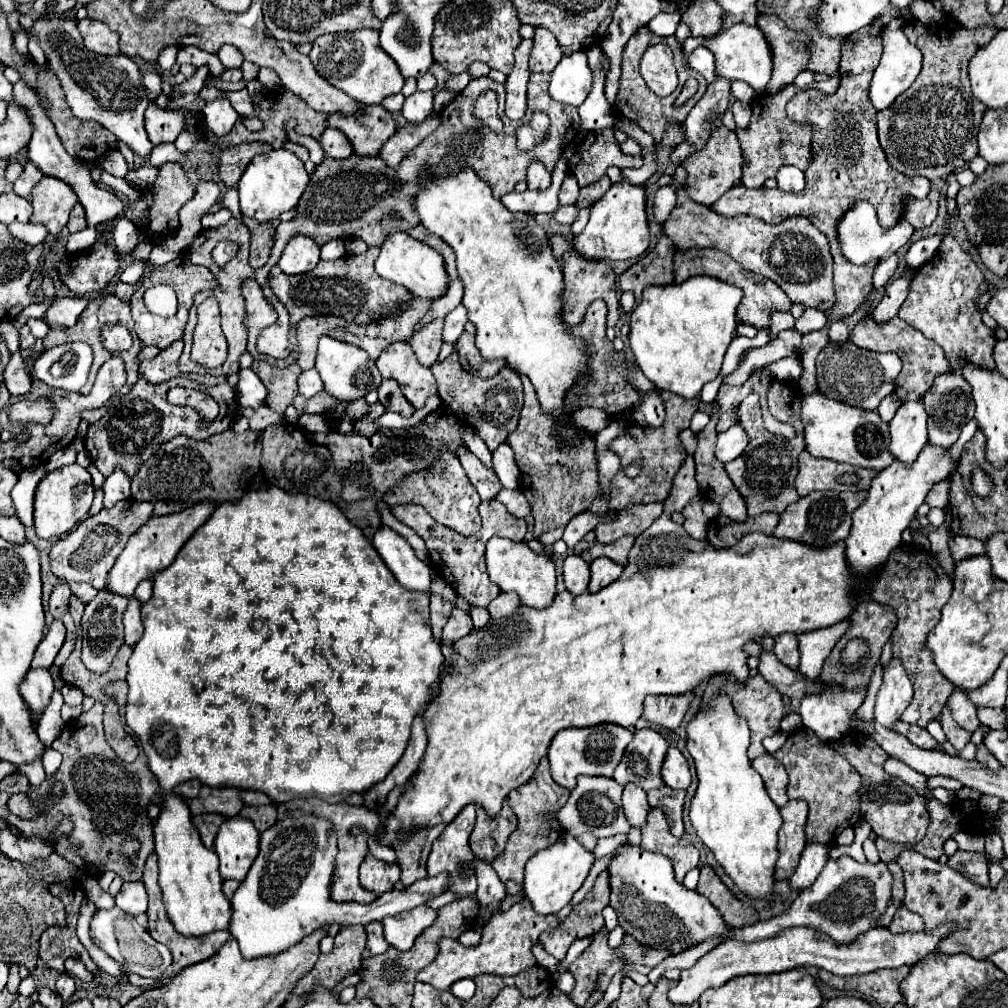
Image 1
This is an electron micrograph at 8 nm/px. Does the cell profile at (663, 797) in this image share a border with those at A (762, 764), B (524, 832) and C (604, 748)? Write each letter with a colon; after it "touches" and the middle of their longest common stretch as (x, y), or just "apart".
A: apart
B: apart
C: apart

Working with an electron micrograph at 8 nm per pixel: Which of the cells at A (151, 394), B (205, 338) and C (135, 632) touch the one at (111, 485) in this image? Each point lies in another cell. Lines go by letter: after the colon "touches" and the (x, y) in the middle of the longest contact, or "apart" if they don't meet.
A: touches (119, 467)
B: apart
C: apart

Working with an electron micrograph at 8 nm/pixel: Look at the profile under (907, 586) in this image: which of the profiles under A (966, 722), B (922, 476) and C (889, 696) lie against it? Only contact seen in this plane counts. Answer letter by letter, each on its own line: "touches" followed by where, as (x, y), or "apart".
A: touches (948, 697)
B: touches (887, 557)
C: touches (911, 683)

